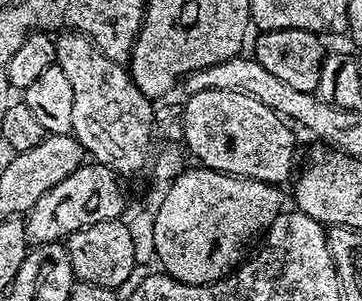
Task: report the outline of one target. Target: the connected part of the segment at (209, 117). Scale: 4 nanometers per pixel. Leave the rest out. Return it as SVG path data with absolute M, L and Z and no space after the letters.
M210 89L209 91L193 91L182 103L184 112L183 146L192 150L197 164L209 167L212 171L225 171L228 175L242 175L245 179L261 179L264 183L284 185L294 175L292 166L296 163L296 139L292 136L293 128L275 111L262 101L250 97L241 91L223 91Z

